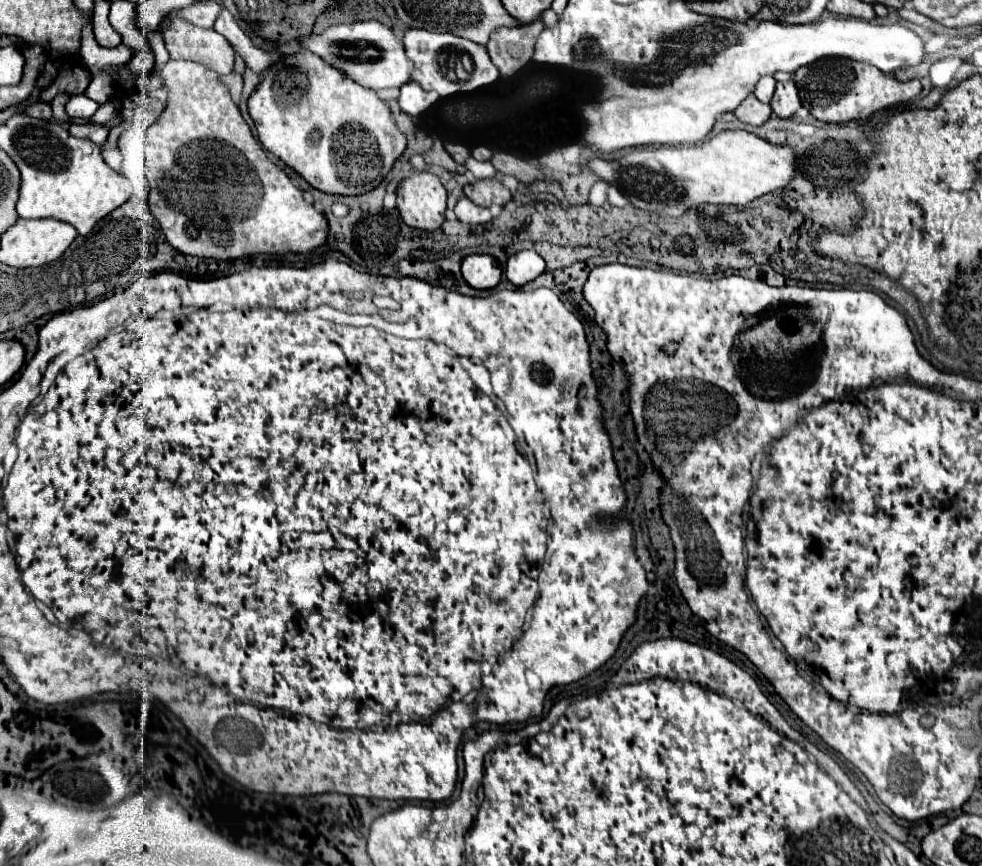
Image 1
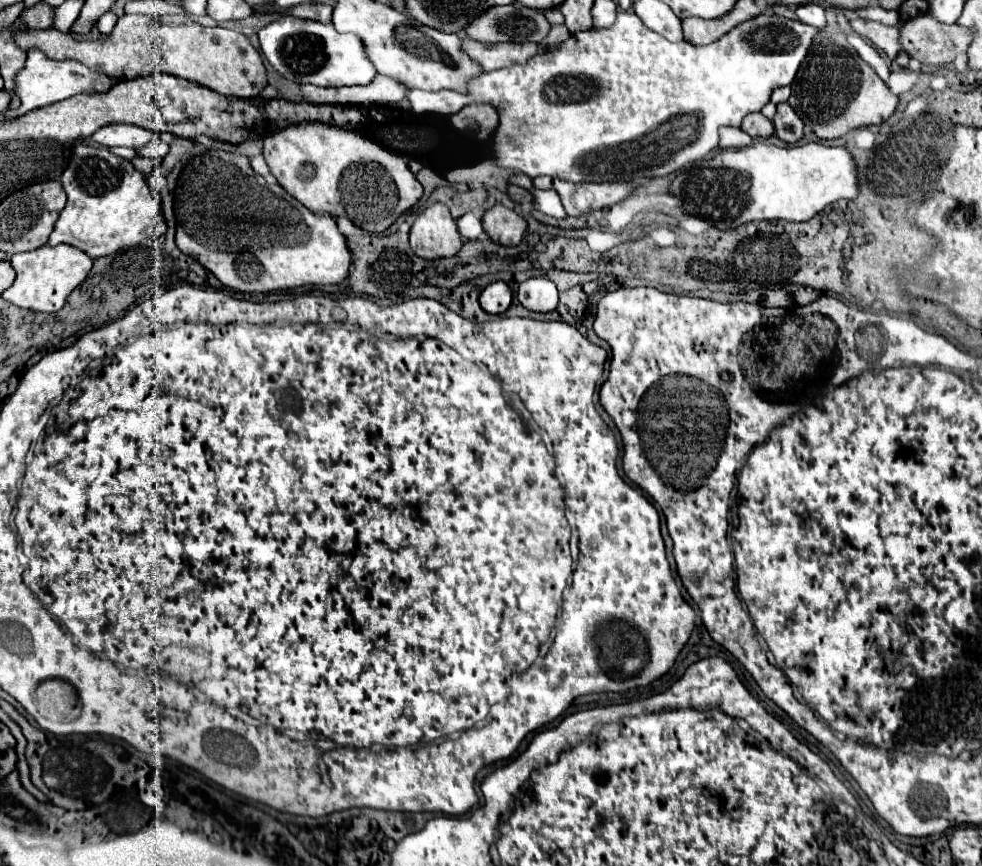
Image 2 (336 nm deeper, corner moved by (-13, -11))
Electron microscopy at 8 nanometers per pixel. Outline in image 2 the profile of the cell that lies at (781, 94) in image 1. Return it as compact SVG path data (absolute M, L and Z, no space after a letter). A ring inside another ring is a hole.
M780 103L776 109L776 115L772 119L774 127L776 127L776 135L786 141L786 143L796 143L802 139L802 131L804 131L804 123L802 119L794 113L794 109L788 103Z

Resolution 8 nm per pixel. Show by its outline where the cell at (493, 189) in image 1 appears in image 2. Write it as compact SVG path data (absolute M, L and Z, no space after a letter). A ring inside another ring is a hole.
M494 205L488 209L482 217L482 225L492 241L508 247L518 245L526 233L524 217L504 205Z

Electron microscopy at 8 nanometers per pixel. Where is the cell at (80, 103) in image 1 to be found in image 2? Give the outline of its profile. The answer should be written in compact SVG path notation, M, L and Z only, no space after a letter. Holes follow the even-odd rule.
M112 123L112 125L104 125L100 127L92 139L104 147L114 147L114 145L120 145L120 147L132 147L132 149L138 149L138 147L144 147L150 139L152 139L152 131L150 129L142 129L142 127L136 127L136 125L122 125L122 123Z

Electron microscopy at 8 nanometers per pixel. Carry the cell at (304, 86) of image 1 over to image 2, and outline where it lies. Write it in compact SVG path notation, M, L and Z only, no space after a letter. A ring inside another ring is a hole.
M310 121L264 137L264 159L276 181L314 213L346 217L364 231L380 233L418 203L422 185L402 155L336 125Z

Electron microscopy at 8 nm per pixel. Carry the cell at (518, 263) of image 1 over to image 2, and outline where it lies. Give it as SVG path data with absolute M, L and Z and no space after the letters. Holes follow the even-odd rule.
M532 277L520 283L518 301L530 311L552 311L558 305L558 287L548 277Z

